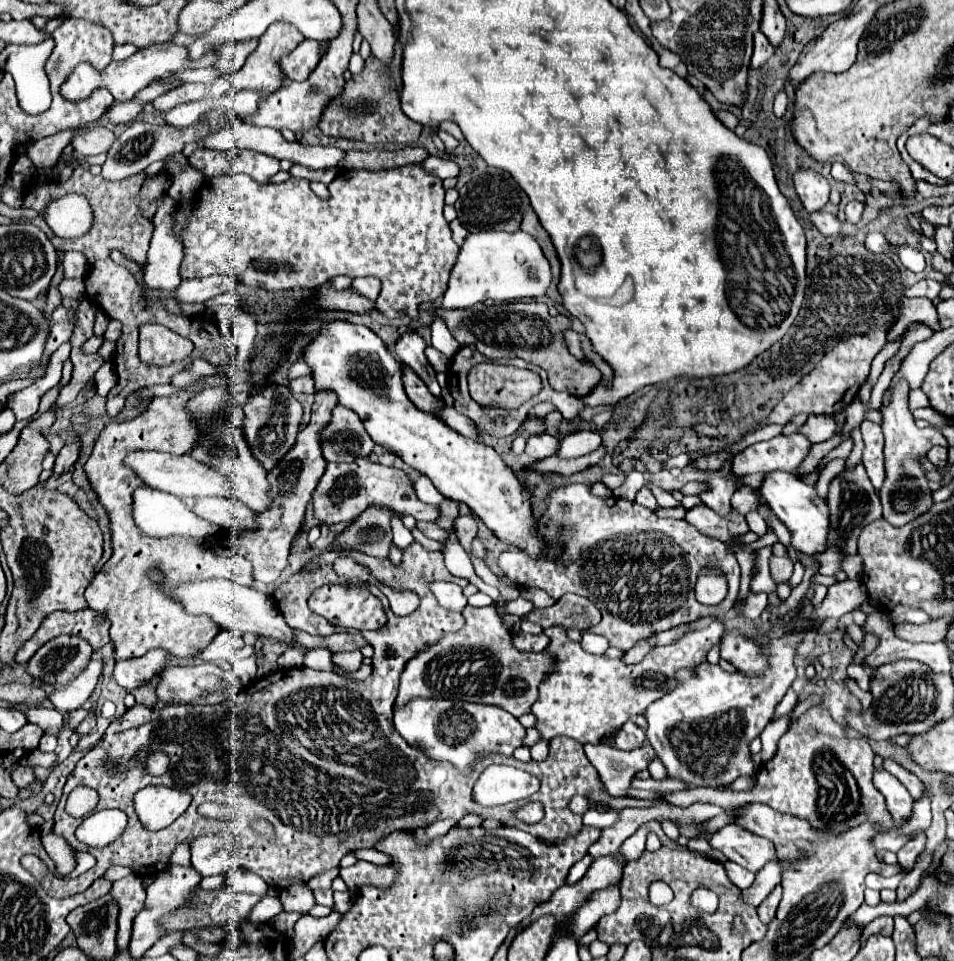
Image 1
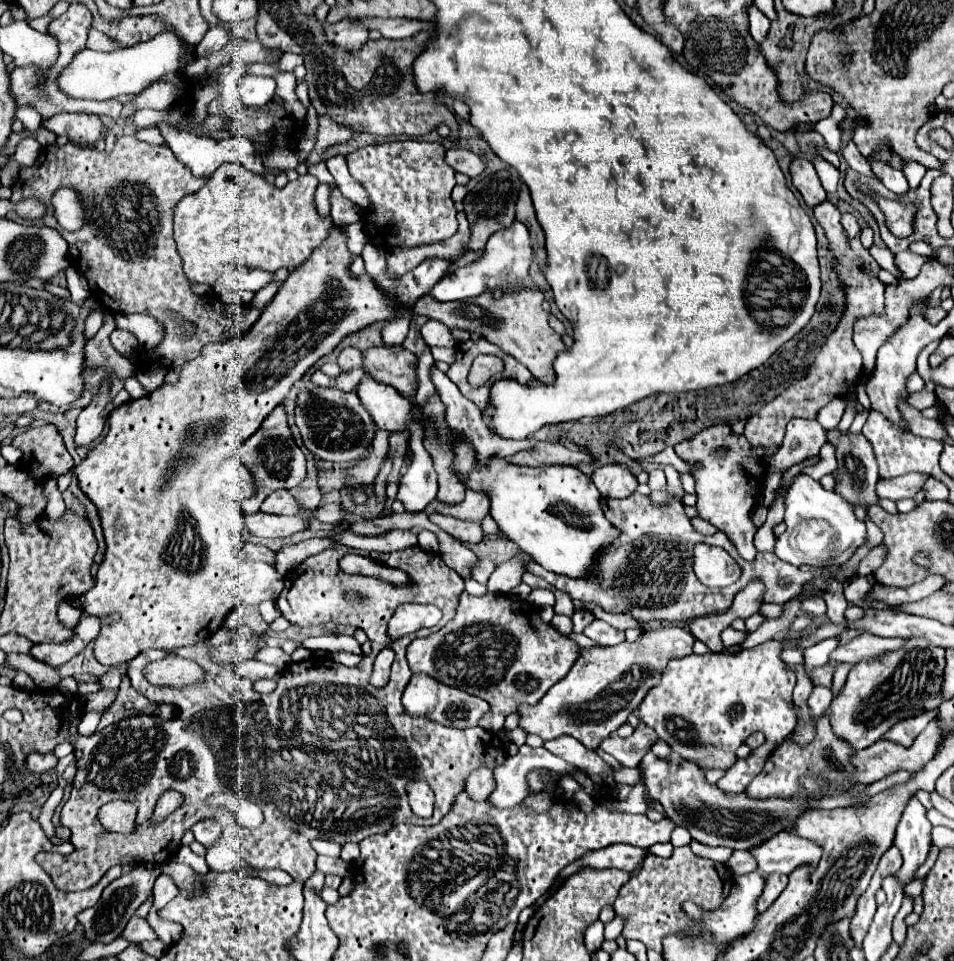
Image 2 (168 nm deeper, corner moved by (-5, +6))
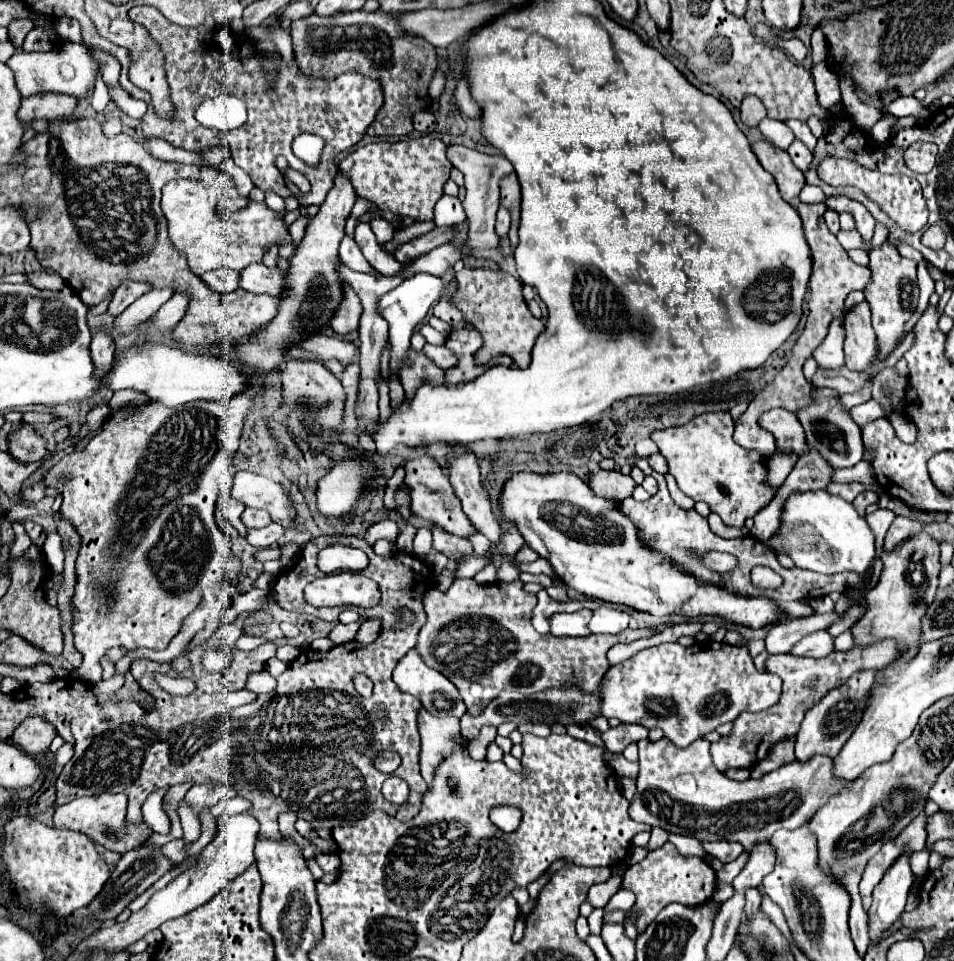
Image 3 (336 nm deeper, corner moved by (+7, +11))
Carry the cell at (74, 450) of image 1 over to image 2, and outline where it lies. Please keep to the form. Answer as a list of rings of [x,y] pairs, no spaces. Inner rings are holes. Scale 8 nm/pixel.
[[[103,381],[103,387],[101,387],[99,395],[77,417],[75,447],[89,445],[89,443],[93,443],[101,435],[107,415],[115,409],[115,405],[113,405],[107,389],[109,389],[109,381]]]

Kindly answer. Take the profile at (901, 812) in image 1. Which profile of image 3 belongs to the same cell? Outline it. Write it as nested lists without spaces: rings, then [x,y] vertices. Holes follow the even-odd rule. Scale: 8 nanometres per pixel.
[[[903,854],[883,876],[883,880],[873,890],[873,904],[869,908],[869,938],[871,944],[881,944],[883,932],[891,930],[895,920],[905,908],[909,888],[913,884],[913,874],[909,868],[909,856]]]

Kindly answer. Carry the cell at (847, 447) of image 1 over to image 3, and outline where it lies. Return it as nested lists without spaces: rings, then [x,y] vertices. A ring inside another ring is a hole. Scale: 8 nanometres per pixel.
[[[831,482],[827,486],[827,492],[837,494],[841,498],[847,498],[849,502],[853,502],[855,496],[865,490],[869,490],[869,484],[861,484],[861,482]]]

